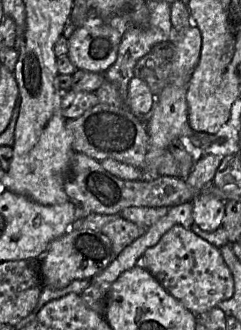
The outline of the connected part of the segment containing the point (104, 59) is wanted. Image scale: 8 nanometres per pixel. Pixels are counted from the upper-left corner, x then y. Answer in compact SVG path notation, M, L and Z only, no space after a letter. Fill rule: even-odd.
M90 17L68 37L67 57L77 70L105 73L116 61L123 33L102 17Z

